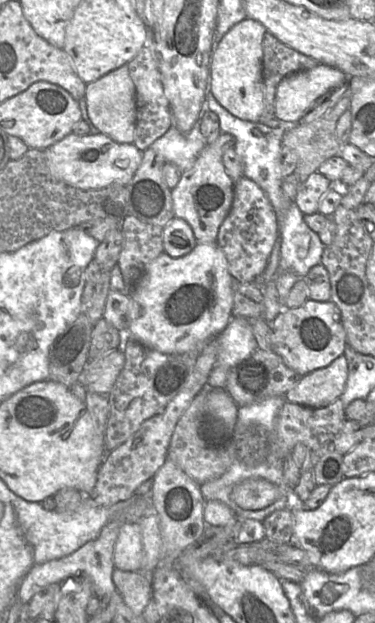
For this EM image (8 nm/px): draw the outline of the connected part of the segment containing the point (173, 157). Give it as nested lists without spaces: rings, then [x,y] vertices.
[[[199,118],[188,133],[182,133],[172,125],[149,147],[162,162],[176,166],[181,173],[190,169],[206,145],[200,130]]]

